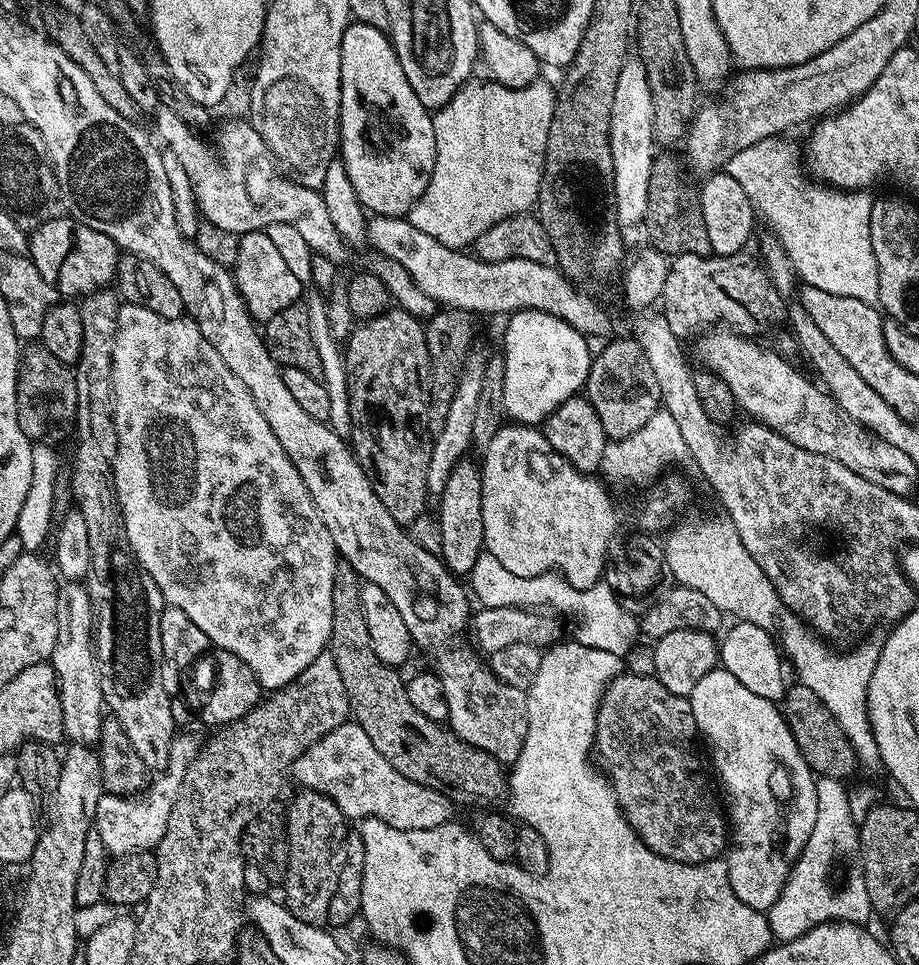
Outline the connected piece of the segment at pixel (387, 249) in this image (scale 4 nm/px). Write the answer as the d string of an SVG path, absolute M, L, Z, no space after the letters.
M373 215L367 221L366 229L367 243L372 243L381 252L381 257L400 263L409 272L409 278L425 294L432 296L437 305L445 308L461 308L473 314L481 314L480 312L511 314L529 308L546 314L554 314L554 318L562 318L562 322L574 326L574 330L578 330L589 338L609 335L607 334L608 316L604 313L603 306L594 297L587 296L584 293L587 291L583 287L573 284L559 267L542 262L530 262L526 258L506 258L502 262L486 262L467 251L442 246L438 238L430 238L430 234L422 234L422 230L418 230L418 226L411 224L404 216Z

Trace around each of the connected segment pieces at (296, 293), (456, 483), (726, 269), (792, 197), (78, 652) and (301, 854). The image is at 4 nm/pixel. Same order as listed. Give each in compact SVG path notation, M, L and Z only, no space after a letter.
M267 231L250 232L241 235L236 244L236 268L234 279L236 288L240 291L242 302L253 320L266 322L274 318L274 314L282 314L282 310L301 299L302 283L297 275L286 266L282 254L270 242Z
M470 459L459 460L453 468L444 490L438 495L438 528L440 557L453 575L469 575L474 562L483 553L485 530L482 521L482 484L479 465Z
M682 254L671 261L666 274L662 311L666 323L675 336L685 338L684 336L693 335L692 337L695 337L701 331L700 324L708 324L711 320L718 319L720 316L720 292L730 303L737 304L750 319L757 320L760 324L781 323L783 325L785 323L785 297L768 277L768 270L763 263L755 255L753 255L754 257L748 255Z
M783 135L771 136L754 142L732 155L726 170L748 192L752 207L761 221L768 223L771 235L784 248L792 271L804 284L818 286L826 294L842 294L846 298L858 298L858 302L876 304L878 294L878 266L874 262L874 250L870 246L870 210L873 197L864 190L837 190L821 186L806 175L802 167L802 152Z
M80 582L61 583L56 601L58 602L58 638L54 642L50 663L56 671L56 686L60 690L64 734L69 741L88 744L99 737L100 724L106 718L106 705L98 678L94 647L96 612L92 608L92 595Z
M307 790L297 793L286 807L284 817L284 827L288 830L288 865L282 873L282 903L292 911L294 918L324 926L330 914L330 898L334 898L334 889L338 887L344 839L348 837L350 824L326 794Z

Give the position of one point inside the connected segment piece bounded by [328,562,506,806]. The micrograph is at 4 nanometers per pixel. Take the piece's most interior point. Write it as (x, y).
(427, 752)

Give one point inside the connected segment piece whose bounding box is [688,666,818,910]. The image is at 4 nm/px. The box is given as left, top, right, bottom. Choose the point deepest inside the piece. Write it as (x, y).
(771, 810)

